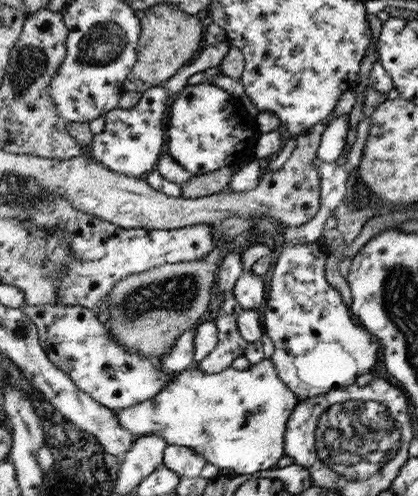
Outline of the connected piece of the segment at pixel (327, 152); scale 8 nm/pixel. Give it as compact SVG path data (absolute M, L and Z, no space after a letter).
M350 114L335 117L321 135L317 157L336 164L337 159L344 153L349 128Z

